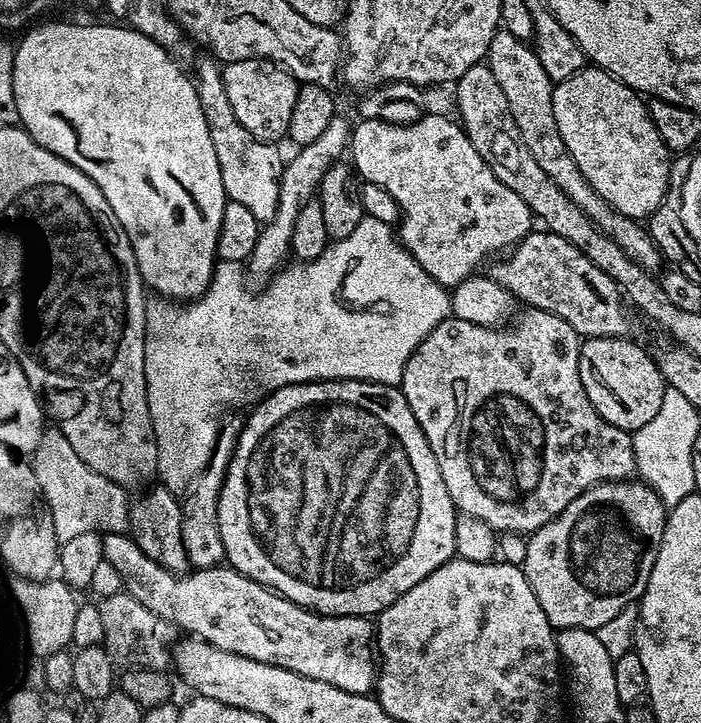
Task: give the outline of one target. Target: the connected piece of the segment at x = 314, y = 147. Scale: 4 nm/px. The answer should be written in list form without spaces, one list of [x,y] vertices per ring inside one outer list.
[[[338,114],[330,122],[330,126],[326,126],[326,134],[322,134],[322,138],[303,145],[303,147],[297,151],[300,153],[298,153],[292,161],[289,159],[287,163],[285,163],[284,173],[280,180],[280,202],[278,204],[278,210],[274,218],[267,221],[267,223],[261,227],[260,237],[252,251],[250,267],[252,267],[258,275],[264,276],[263,278],[268,278],[285,267],[292,250],[294,222],[298,222],[298,214],[302,210],[302,206],[317,195],[324,175],[330,170],[332,164],[337,163],[337,161],[343,157],[340,156],[343,152],[345,155],[349,144],[350,124],[347,124],[347,122],[343,120],[343,115]]]

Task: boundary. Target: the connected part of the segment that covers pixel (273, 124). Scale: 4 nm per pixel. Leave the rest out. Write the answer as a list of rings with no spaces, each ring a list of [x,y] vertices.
[[[243,60],[224,64],[222,71],[226,94],[230,97],[230,106],[234,106],[234,114],[238,114],[238,122],[242,122],[242,126],[246,126],[246,130],[250,130],[250,134],[259,140],[283,141],[288,134],[290,114],[294,114],[294,102],[301,90],[292,73],[272,60]]]

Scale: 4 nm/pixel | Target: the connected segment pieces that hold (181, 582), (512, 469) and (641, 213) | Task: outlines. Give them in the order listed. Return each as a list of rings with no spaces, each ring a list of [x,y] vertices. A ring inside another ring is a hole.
[[[110,532],[103,537],[102,540],[102,556],[110,562],[110,566],[114,566],[114,570],[118,570],[118,574],[124,583],[123,591],[129,596],[133,596],[138,602],[142,602],[142,606],[146,606],[146,610],[150,610],[159,620],[164,620],[171,624],[173,628],[181,633],[187,634],[192,638],[205,640],[208,644],[218,646],[218,650],[230,650],[230,654],[242,654],[246,658],[254,658],[258,662],[266,662],[273,664],[279,668],[285,668],[291,672],[302,674],[306,678],[318,678],[318,682],[330,682],[334,686],[338,686],[338,690],[346,690],[350,694],[368,694],[376,687],[378,679],[378,652],[374,647],[374,624],[369,617],[366,616],[321,616],[319,612],[312,612],[308,608],[298,606],[294,602],[290,602],[285,596],[280,596],[273,592],[272,589],[262,586],[258,582],[254,582],[250,578],[246,578],[240,572],[231,566],[217,566],[214,568],[197,568],[189,571],[187,574],[177,574],[163,568],[154,558],[150,558],[144,551],[136,545],[135,539],[131,535],[124,532]]]
[[[537,308],[525,313],[520,325],[510,329],[509,332],[485,331],[478,324],[455,318],[444,320],[434,330],[430,330],[430,334],[414,350],[414,354],[406,362],[406,370],[398,385],[410,410],[414,410],[414,418],[418,418],[418,426],[422,426],[422,434],[426,434],[426,442],[430,442],[430,450],[434,450],[438,470],[442,470],[442,482],[446,482],[446,490],[450,490],[450,498],[456,503],[457,509],[465,516],[473,516],[486,522],[500,534],[537,532],[539,528],[546,526],[546,522],[562,514],[562,510],[566,510],[566,506],[570,506],[570,502],[574,502],[574,498],[578,498],[578,494],[582,494],[586,489],[605,480],[627,480],[636,472],[631,435],[623,432],[618,426],[606,422],[606,418],[602,418],[598,410],[594,410],[590,398],[586,398],[586,390],[580,377],[582,338],[574,330],[574,326],[570,326],[570,322],[554,314]]]
[[[586,66],[578,74],[559,81],[553,87],[552,101],[554,122],[558,122],[558,134],[562,134],[566,150],[574,154],[574,162],[578,162],[578,168],[592,189],[611,208],[622,214],[633,218],[651,216],[669,195],[668,179],[672,176],[673,157],[662,142],[662,134],[658,134],[650,118],[645,97],[601,68]]]

